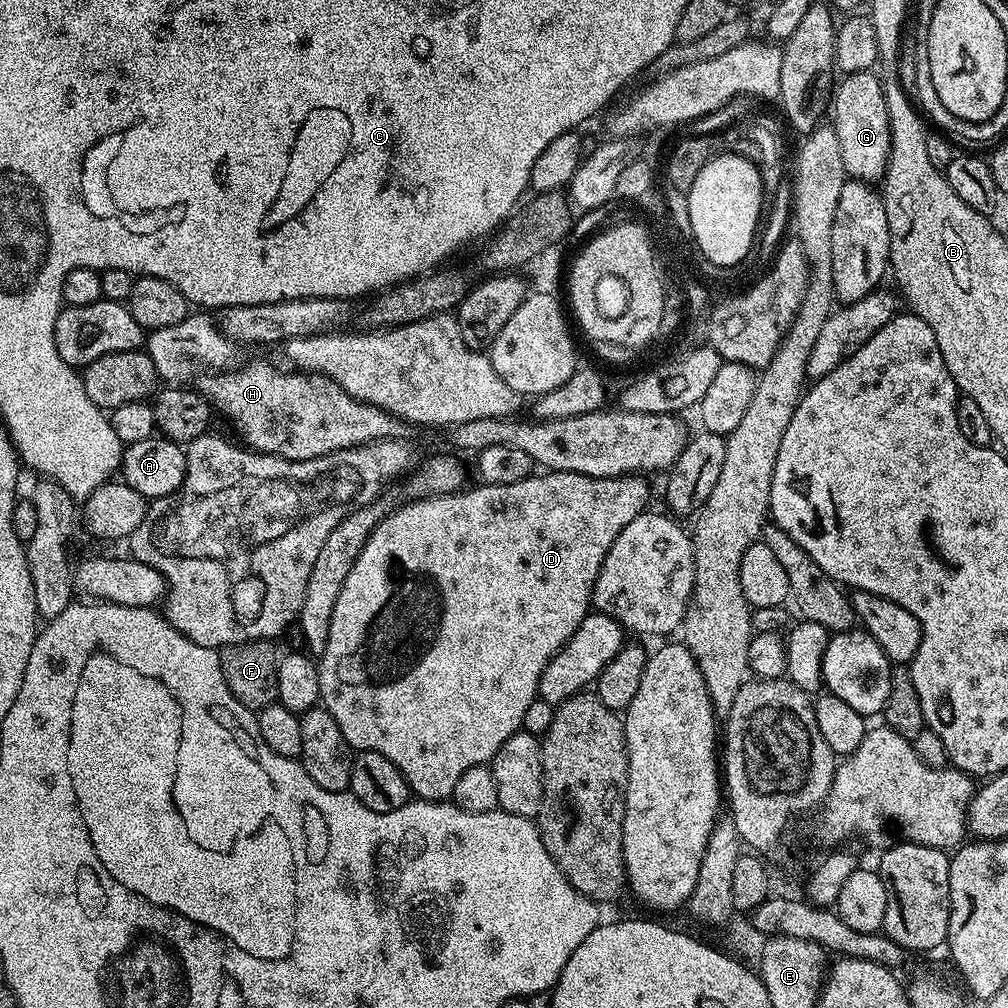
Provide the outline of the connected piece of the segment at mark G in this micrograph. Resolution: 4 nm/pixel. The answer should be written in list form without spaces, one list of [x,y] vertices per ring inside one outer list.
[[[871,70],[850,73],[842,80],[844,81],[840,85],[835,85],[834,95],[830,100],[830,123],[838,134],[844,171],[854,180],[883,181],[890,154],[890,120],[886,114],[881,77]]]

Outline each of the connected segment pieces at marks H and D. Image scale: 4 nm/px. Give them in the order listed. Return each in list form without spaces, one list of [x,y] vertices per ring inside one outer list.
[[[256,360],[245,368],[240,367],[201,375],[198,391],[219,415],[221,412],[240,431],[239,439],[249,449],[264,452],[267,456],[281,456],[287,460],[309,460],[318,458],[322,454],[371,444],[374,440],[409,439],[410,425],[407,420],[399,420],[397,416],[390,415],[386,410],[355,400],[326,376],[305,374],[299,370],[283,372],[282,369],[275,368],[264,360]]]
[[[547,470],[541,471],[539,474],[527,476],[522,482],[510,482],[510,486],[494,486],[493,484],[481,483],[480,488],[470,489],[471,487],[469,487],[467,490],[449,492],[447,496],[427,496],[424,500],[404,502],[401,508],[396,508],[393,512],[391,509],[381,520],[380,525],[370,534],[370,538],[366,542],[366,546],[362,546],[354,566],[350,566],[350,574],[346,574],[346,582],[342,582],[342,594],[338,594],[338,603],[334,605],[334,618],[330,618],[330,638],[326,638],[326,650],[318,657],[322,707],[330,714],[334,714],[334,722],[338,722],[338,730],[342,730],[342,738],[346,738],[349,748],[356,752],[377,752],[386,758],[390,758],[390,762],[394,762],[394,766],[398,766],[398,770],[402,770],[406,782],[412,787],[413,793],[419,799],[447,801],[452,795],[458,778],[462,778],[462,774],[466,770],[470,770],[479,764],[488,764],[498,754],[502,742],[506,742],[506,738],[510,738],[513,734],[523,729],[526,710],[530,710],[530,702],[538,699],[542,670],[546,670],[550,658],[554,658],[561,652],[564,645],[574,634],[574,630],[578,630],[582,618],[586,618],[592,608],[594,582],[602,570],[602,562],[606,558],[610,546],[614,546],[614,538],[618,538],[618,534],[622,534],[622,530],[626,530],[626,526],[630,526],[630,522],[634,522],[634,518],[649,507],[649,477],[644,474],[611,476],[610,478],[594,478],[586,474],[550,472]]]

